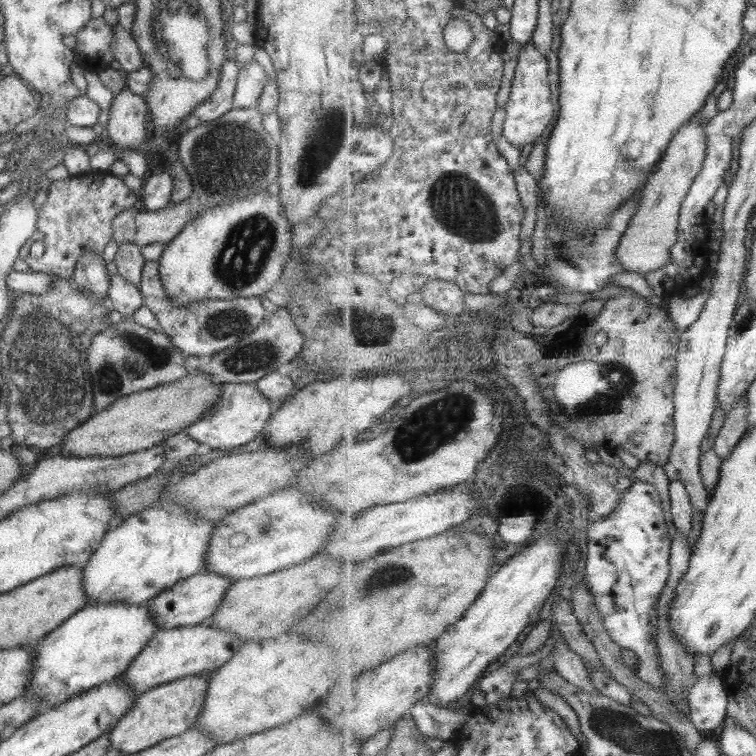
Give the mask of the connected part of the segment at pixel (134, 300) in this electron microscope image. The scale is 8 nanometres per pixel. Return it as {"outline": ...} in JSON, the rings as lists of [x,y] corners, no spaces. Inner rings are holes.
{"outline":[[[119,274],[110,276],[106,301],[110,308],[124,317],[131,316],[135,310],[142,306],[143,302],[138,288],[127,283],[127,280],[124,280]]]}

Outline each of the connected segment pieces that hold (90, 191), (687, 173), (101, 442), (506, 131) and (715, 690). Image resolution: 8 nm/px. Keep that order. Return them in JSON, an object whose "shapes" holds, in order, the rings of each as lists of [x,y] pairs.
{"shapes":[[[[87,171],[77,175],[69,175],[61,182],[51,181],[51,222],[43,222],[43,242],[45,252],[41,258],[31,258],[27,256],[27,248],[19,249],[19,260],[27,263],[28,270],[33,273],[45,273],[45,275],[55,275],[66,279],[71,278],[75,266],[75,259],[84,252],[101,255],[105,244],[112,239],[113,217],[122,210],[129,207],[138,207],[140,204],[139,193],[133,193],[123,184],[120,176],[112,175],[109,172]]],[[[696,114],[670,142],[659,170],[651,175],[642,190],[639,210],[631,219],[616,250],[618,261],[624,270],[647,276],[665,268],[672,257],[672,248],[678,242],[679,221],[683,201],[686,200],[694,180],[702,171],[707,156],[707,124]]],[[[198,372],[187,374],[179,380],[174,380],[169,384],[158,384],[153,388],[137,391],[130,395],[121,396],[112,400],[107,408],[101,412],[94,413],[89,420],[79,424],[73,430],[66,432],[57,451],[71,457],[116,457],[141,450],[147,450],[156,444],[164,441],[168,436],[177,432],[183,432],[189,426],[199,420],[205,412],[209,411],[213,402],[220,394],[220,384],[214,384],[207,379],[209,374]]],[[[531,41],[528,42],[518,55],[515,77],[512,81],[512,92],[505,107],[506,118],[503,124],[503,135],[506,140],[525,152],[555,118],[555,106],[551,102],[551,86],[549,86],[549,64],[547,58]]],[[[715,668],[710,675],[692,681],[687,699],[692,708],[690,718],[704,735],[729,721],[725,680]]]]}

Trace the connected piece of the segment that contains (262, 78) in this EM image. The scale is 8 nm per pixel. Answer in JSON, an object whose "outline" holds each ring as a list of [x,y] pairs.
{"outline":[[[253,59],[241,64],[232,96],[232,108],[255,107],[267,80],[267,74]]]}

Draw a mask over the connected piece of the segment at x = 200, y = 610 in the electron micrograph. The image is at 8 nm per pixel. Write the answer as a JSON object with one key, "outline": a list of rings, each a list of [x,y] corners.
{"outline":[[[210,570],[195,573],[186,579],[178,580],[173,586],[158,592],[145,605],[148,613],[161,630],[177,627],[189,627],[191,625],[205,623],[211,613],[218,607],[223,593],[234,580],[226,576],[213,574]]]}

